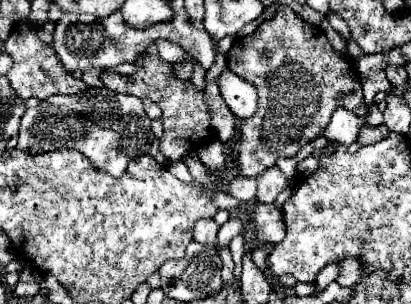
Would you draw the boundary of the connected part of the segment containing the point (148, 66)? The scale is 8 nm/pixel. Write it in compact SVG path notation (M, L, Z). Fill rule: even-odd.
M148 52L138 56L134 64L138 66L138 70L134 74L130 74L130 76L124 76L124 74L118 74L118 72L110 72L110 70L102 70L102 82L104 82L104 86L108 86L114 92L132 94L132 96L138 96L139 84L144 84L142 95L151 98L153 102L162 108L162 118L160 120L162 120L162 126L164 126L164 134L160 138L160 152L168 160L180 160L182 154L192 150L195 146L194 144L198 144L206 137L207 140L212 138L210 115L208 114L204 94L200 90L196 90L194 84L182 82L172 72L172 64L164 62L158 56L150 56Z

